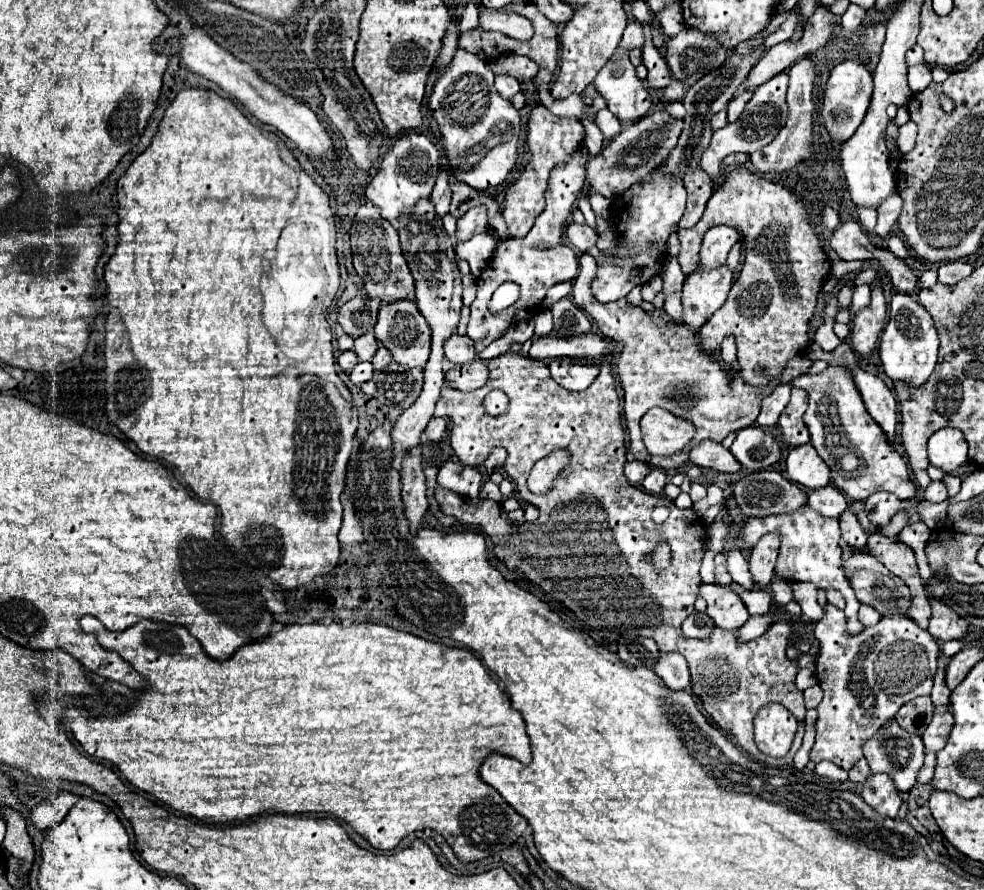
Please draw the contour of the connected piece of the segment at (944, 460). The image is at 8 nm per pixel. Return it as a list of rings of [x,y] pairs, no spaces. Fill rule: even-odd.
[[[942,428],[934,432],[928,440],[930,464],[942,468],[944,472],[954,472],[968,460],[968,444],[964,434],[956,428]]]

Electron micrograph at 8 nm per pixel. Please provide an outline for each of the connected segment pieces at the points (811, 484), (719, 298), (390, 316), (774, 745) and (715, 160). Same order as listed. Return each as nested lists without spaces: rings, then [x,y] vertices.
[[[804,444],[790,450],[786,458],[786,474],[788,480],[808,490],[816,490],[830,484],[830,470],[826,462],[816,454],[812,444]]]
[[[720,266],[714,270],[696,270],[684,280],[682,292],[682,308],[684,308],[684,324],[698,330],[702,328],[710,316],[724,304],[734,272],[728,266]]]
[[[402,300],[402,302],[380,306],[374,334],[376,334],[376,340],[382,342],[390,350],[394,362],[406,368],[426,366],[428,356],[430,356],[430,328],[414,302]]]
[[[782,704],[762,706],[754,718],[754,740],[760,752],[782,758],[788,754],[798,722]]]
[[[782,72],[782,74],[774,76],[772,80],[768,80],[766,84],[756,88],[752,100],[746,104],[746,108],[740,114],[738,122],[726,124],[724,130],[716,130],[714,132],[714,136],[710,140],[710,146],[702,154],[702,162],[700,162],[700,166],[712,178],[718,176],[718,166],[722,164],[722,160],[728,154],[736,154],[736,152],[752,154],[752,152],[764,148],[768,142],[774,140],[774,136],[780,132],[782,124],[786,124],[786,114],[788,114],[788,108],[786,108],[786,88],[788,88],[788,74]]]

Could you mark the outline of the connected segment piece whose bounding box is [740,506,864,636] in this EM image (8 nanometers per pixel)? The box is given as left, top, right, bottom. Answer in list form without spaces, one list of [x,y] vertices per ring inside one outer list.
[[[802,506],[802,510],[794,510],[790,514],[778,514],[778,516],[766,516],[766,518],[750,518],[744,522],[740,530],[740,540],[744,540],[748,546],[754,546],[764,534],[768,532],[780,532],[780,554],[776,562],[776,574],[786,578],[788,582],[812,582],[818,588],[836,588],[846,598],[846,622],[848,622],[848,634],[860,634],[864,626],[858,622],[858,608],[860,602],[854,596],[854,590],[850,588],[850,582],[844,576],[842,568],[842,550],[838,546],[840,540],[840,526],[838,518],[826,518],[818,514],[816,510],[810,510],[810,506]]]

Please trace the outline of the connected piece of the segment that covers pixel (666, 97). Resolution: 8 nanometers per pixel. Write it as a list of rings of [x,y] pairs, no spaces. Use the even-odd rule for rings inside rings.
[[[672,80],[672,84],[662,94],[662,102],[678,102],[678,100],[682,100],[684,92],[686,92],[684,84],[678,80]]]

